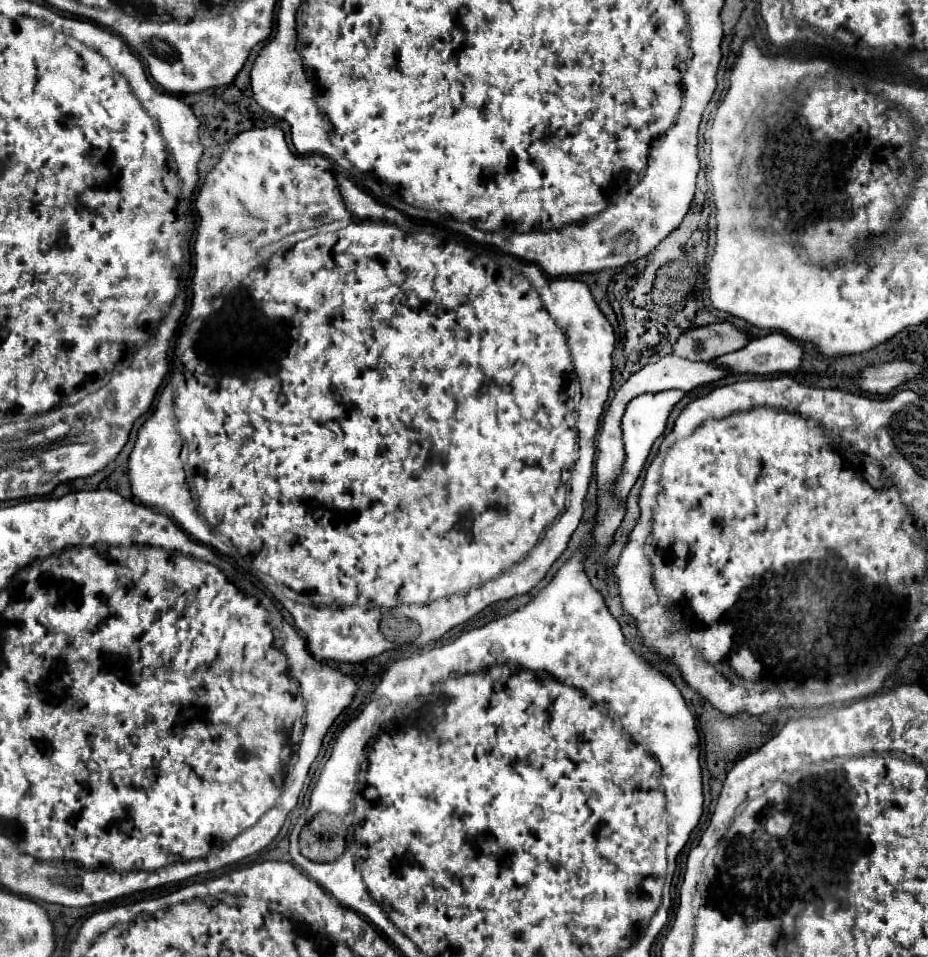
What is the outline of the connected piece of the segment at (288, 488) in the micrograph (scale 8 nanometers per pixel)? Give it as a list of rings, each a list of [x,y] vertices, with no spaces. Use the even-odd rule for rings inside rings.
[[[253,127],[237,133],[229,141],[227,149],[221,153],[221,159],[207,173],[197,193],[195,209],[201,225],[197,227],[197,239],[193,245],[195,273],[191,279],[193,289],[191,313],[195,313],[197,309],[197,317],[201,315],[207,317],[213,309],[211,307],[213,297],[219,295],[225,289],[225,285],[241,283],[241,287],[229,293],[229,299],[223,305],[223,309],[213,313],[203,325],[203,329],[195,333],[193,339],[187,341],[183,337],[183,332],[179,334],[174,358],[180,361],[181,365],[173,369],[170,376],[181,377],[169,378],[169,385],[165,386],[169,388],[163,388],[153,415],[139,429],[135,447],[127,461],[127,473],[133,495],[141,499],[141,503],[157,507],[159,511],[171,515],[189,535],[193,535],[203,545],[209,545],[217,549],[218,553],[237,559],[240,569],[253,574],[275,593],[274,596],[293,615],[295,625],[307,635],[309,651],[317,659],[325,661],[347,663],[367,661],[375,655],[381,655],[383,651],[389,651],[391,647],[396,653],[394,661],[415,657],[435,647],[449,645],[458,635],[461,637],[463,633],[467,633],[465,622],[479,611],[483,611],[487,605],[529,593],[533,587],[537,587],[537,583],[545,577],[549,567],[565,551],[573,531],[581,521],[583,499],[593,475],[595,435],[599,429],[599,417],[603,413],[603,405],[607,401],[607,393],[612,384],[611,355],[616,337],[611,323],[593,301],[589,287],[577,279],[547,277],[535,263],[515,265],[531,281],[529,283],[521,273],[513,275],[513,269],[509,265],[501,265],[499,253],[477,253],[457,241],[439,239],[435,233],[405,231],[411,229],[411,221],[403,221],[403,227],[399,227],[401,215],[397,209],[381,205],[367,193],[359,191],[353,183],[349,183],[341,173],[335,171],[335,165],[327,157],[321,155],[295,157],[285,143],[283,131],[277,127],[265,129]],[[349,211],[359,219],[371,219],[381,223],[351,223],[345,227],[345,217],[341,215],[350,215]],[[259,255],[262,255],[263,259],[261,265],[255,259]],[[531,285],[535,285],[539,295]],[[413,603],[427,605],[397,611],[397,605]],[[394,607],[395,609],[388,613],[395,627],[381,628],[381,619],[385,617],[384,610]],[[459,623],[463,624],[463,632],[455,629],[457,626],[451,629],[453,625]]]

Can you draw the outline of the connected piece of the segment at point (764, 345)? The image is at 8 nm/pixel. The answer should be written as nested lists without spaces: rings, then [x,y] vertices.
[[[769,333],[759,339],[751,339],[743,349],[727,353],[715,359],[715,365],[731,369],[731,373],[771,375],[795,371],[801,363],[803,349],[781,333]]]

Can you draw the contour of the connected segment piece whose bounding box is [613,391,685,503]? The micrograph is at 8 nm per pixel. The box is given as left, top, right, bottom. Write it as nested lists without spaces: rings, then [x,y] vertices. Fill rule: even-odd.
[[[661,391],[661,393],[643,393],[643,395],[637,395],[635,399],[629,401],[627,409],[625,409],[625,415],[623,415],[623,421],[621,421],[621,427],[623,427],[623,445],[625,445],[625,463],[623,463],[623,471],[621,475],[617,477],[615,481],[615,493],[613,497],[619,499],[621,503],[625,503],[627,499],[627,493],[631,491],[633,483],[637,481],[643,465],[645,465],[645,459],[655,443],[657,437],[663,435],[665,431],[665,425],[667,425],[667,419],[673,411],[673,407],[683,399],[683,391]]]

